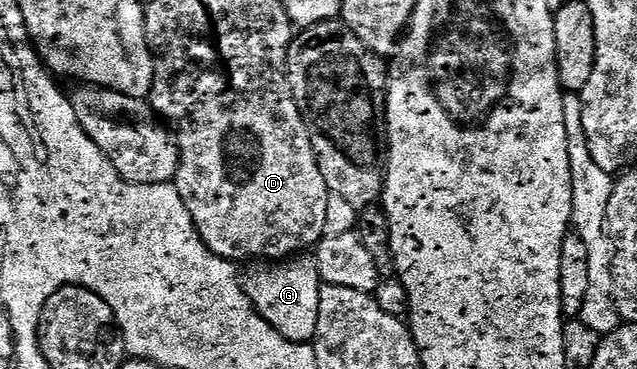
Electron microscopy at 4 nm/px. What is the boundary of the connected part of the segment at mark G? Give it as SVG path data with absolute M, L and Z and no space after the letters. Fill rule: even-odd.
M308 257L295 261L260 261L252 265L257 267L250 268L242 275L242 286L246 297L252 302L252 308L291 343L308 343L311 340L320 304L320 274L316 271L315 262L311 258L304 258Z

